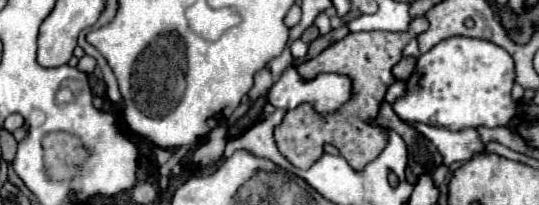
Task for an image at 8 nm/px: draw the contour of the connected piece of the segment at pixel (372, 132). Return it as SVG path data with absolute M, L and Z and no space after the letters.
M426 16L412 18L410 28L406 32L358 32L348 34L346 38L334 42L328 46L320 56L314 60L298 66L298 72L306 72L306 80L314 80L322 72L336 72L344 74L352 80L352 96L346 104L342 104L340 110L332 114L318 114L312 104L300 104L298 108L290 110L286 114L286 120L278 126L278 132L274 132L278 150L296 166L296 168L310 168L320 156L322 146L326 142L334 144L340 154L350 162L352 168L362 170L378 152L382 152L386 144L384 130L378 126L370 126L366 120L374 118L378 114L380 102L384 100L384 94L390 84L394 84L392 66L402 58L404 46L428 30Z

